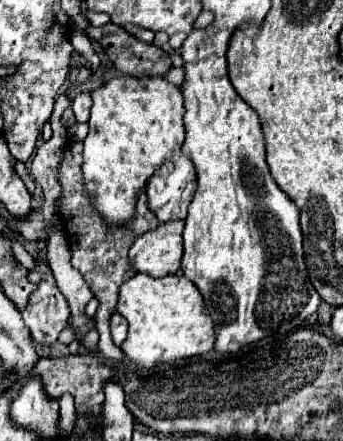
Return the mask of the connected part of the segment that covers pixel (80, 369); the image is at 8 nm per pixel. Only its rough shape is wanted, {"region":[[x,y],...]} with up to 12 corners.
{"region":[[96,356],[40,358],[52,398],[74,396],[82,414],[102,418],[102,382],[114,370]]}

